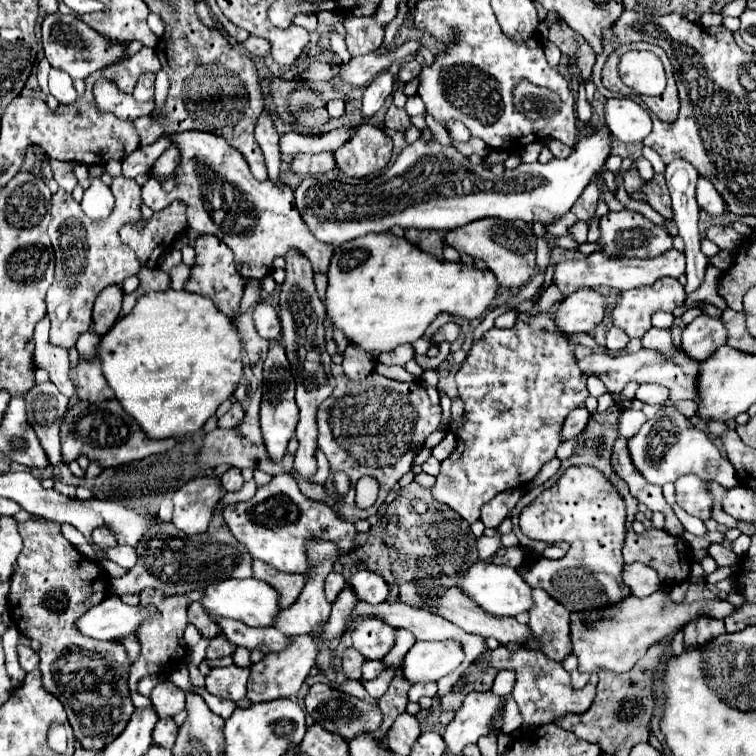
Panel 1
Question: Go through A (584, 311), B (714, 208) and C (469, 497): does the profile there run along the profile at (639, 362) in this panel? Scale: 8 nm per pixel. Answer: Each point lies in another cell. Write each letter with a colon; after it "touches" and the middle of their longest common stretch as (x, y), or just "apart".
A: apart
B: apart
C: touches (581, 369)

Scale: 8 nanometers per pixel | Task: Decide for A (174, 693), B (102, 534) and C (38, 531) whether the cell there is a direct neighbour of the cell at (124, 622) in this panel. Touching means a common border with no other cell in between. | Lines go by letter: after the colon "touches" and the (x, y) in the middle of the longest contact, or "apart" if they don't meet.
A: apart
B: apart
C: touches (87, 636)

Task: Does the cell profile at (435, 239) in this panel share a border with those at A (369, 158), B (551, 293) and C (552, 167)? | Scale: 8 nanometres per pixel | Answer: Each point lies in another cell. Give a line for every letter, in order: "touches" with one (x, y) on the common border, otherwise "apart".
A: apart
B: apart
C: touches (425, 229)

